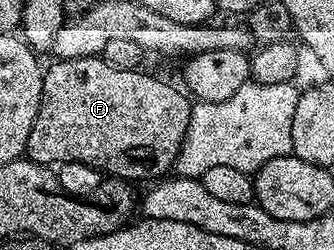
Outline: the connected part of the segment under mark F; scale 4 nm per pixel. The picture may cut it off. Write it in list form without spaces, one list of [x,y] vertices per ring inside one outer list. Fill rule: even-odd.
[[[102,55],[56,59],[54,63],[43,74],[43,97],[33,130],[29,130],[26,159],[48,166],[84,164],[87,168],[107,172],[103,174],[108,177],[128,182],[154,181],[166,177],[174,169],[189,130],[193,107],[186,91],[178,92],[173,85],[150,76],[147,70],[113,70],[103,61]]]

